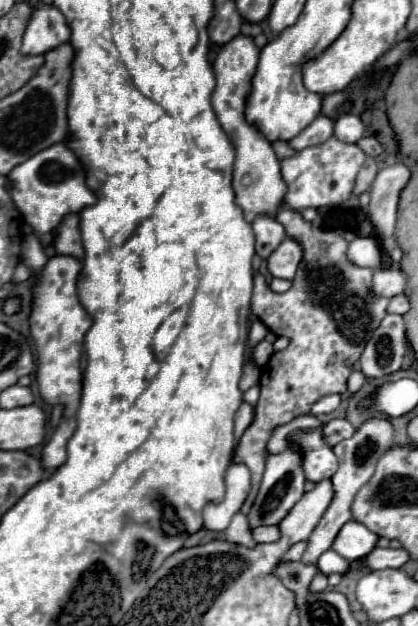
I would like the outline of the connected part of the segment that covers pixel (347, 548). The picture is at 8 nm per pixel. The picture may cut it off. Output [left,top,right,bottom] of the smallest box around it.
[332,520,378,560]

